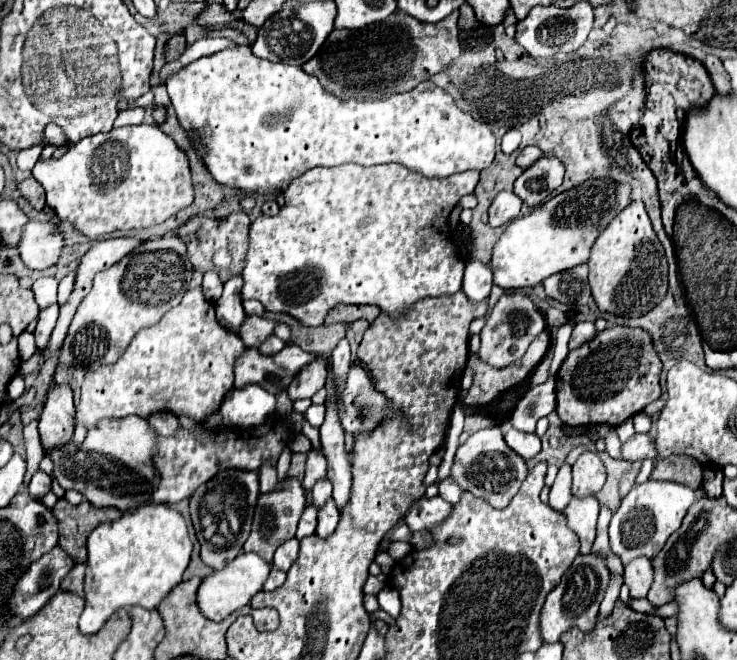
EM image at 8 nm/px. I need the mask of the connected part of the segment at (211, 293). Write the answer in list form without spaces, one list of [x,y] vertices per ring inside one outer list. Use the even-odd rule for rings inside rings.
[[[206,272],[204,274],[204,282],[202,282],[202,290],[204,290],[206,300],[216,302],[220,298],[220,294],[222,294],[222,280],[218,278],[218,274]]]

